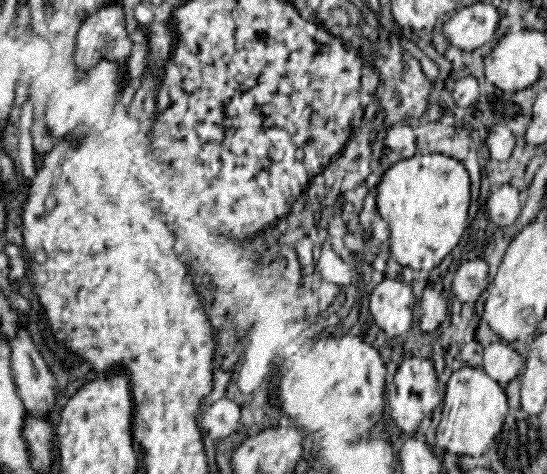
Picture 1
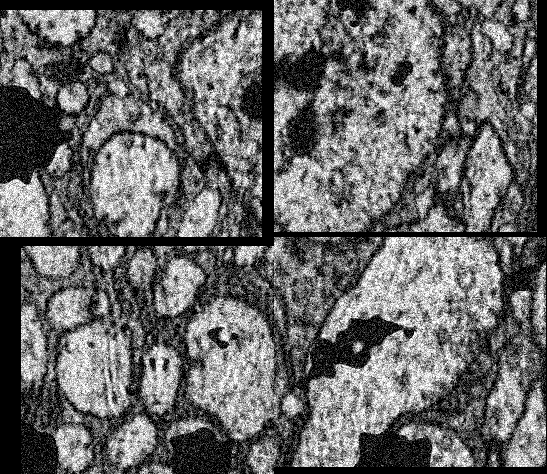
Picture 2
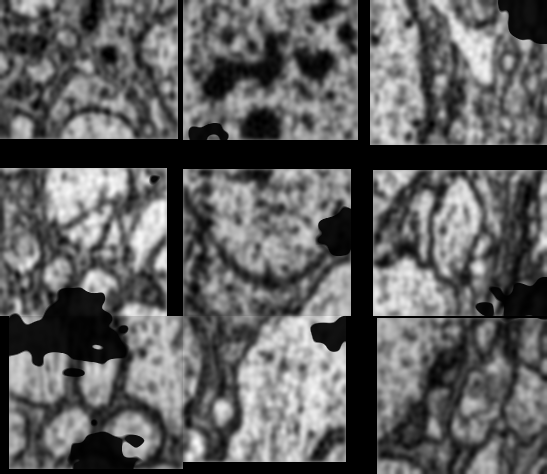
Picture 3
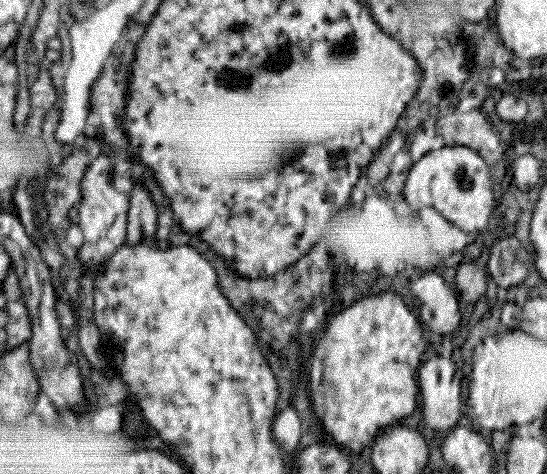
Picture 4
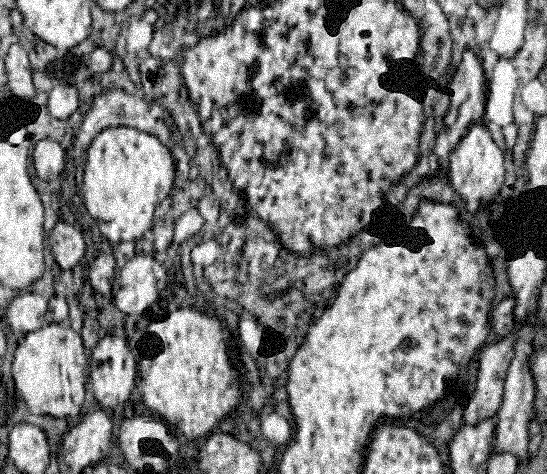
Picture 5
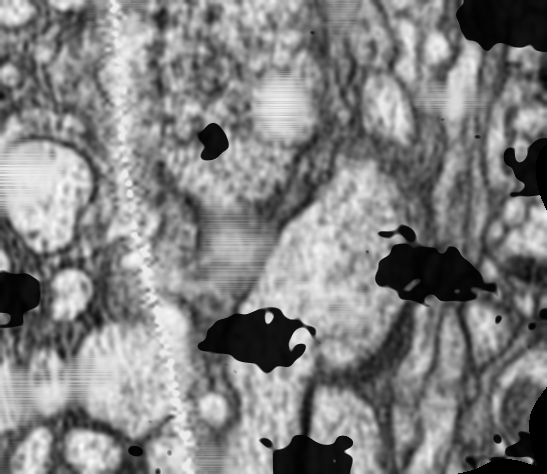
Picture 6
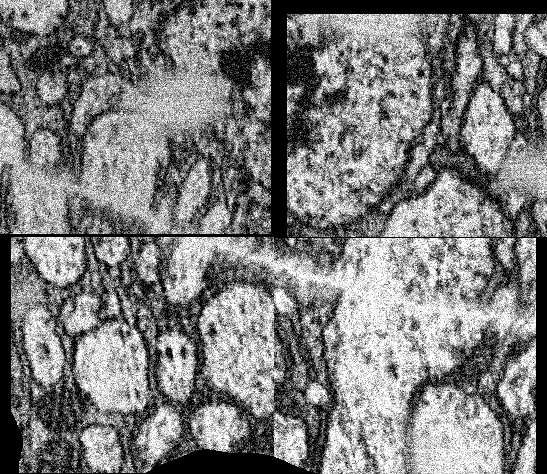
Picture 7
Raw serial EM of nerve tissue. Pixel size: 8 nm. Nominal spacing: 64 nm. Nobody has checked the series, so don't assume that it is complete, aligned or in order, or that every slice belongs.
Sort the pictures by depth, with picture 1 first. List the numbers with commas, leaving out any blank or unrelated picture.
1, 6, 5, 7, 2, 3, 4

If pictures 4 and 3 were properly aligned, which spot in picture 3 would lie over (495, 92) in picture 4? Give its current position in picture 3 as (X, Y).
(60, 53)

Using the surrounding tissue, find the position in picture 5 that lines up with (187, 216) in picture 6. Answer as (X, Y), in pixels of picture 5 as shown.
(267, 238)

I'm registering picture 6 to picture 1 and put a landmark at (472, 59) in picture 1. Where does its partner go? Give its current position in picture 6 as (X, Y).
(7, 41)

